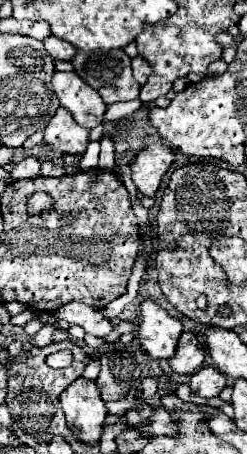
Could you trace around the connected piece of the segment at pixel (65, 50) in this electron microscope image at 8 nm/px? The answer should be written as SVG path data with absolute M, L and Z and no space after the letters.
M51 35L49 39L45 39L43 45L45 45L47 53L53 59L57 59L57 61L71 61L75 57L75 53L77 53L77 49L71 43L65 43L63 39L57 39L55 35Z

